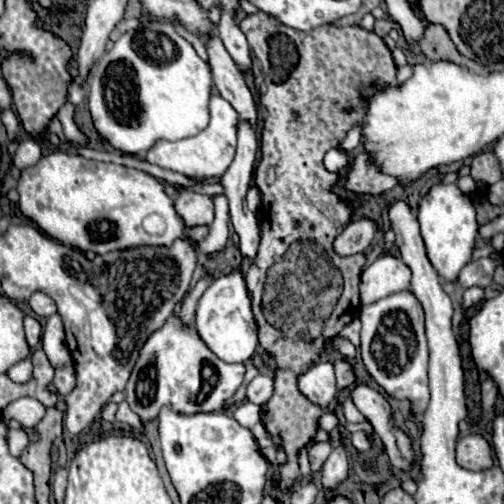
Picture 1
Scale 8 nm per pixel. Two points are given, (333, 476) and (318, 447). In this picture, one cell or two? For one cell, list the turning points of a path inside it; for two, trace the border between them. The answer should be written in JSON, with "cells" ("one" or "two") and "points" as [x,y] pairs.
{"cells":"two","points":[[321,473],[323,464],[327,461],[329,454],[332,452],[332,448]]}

